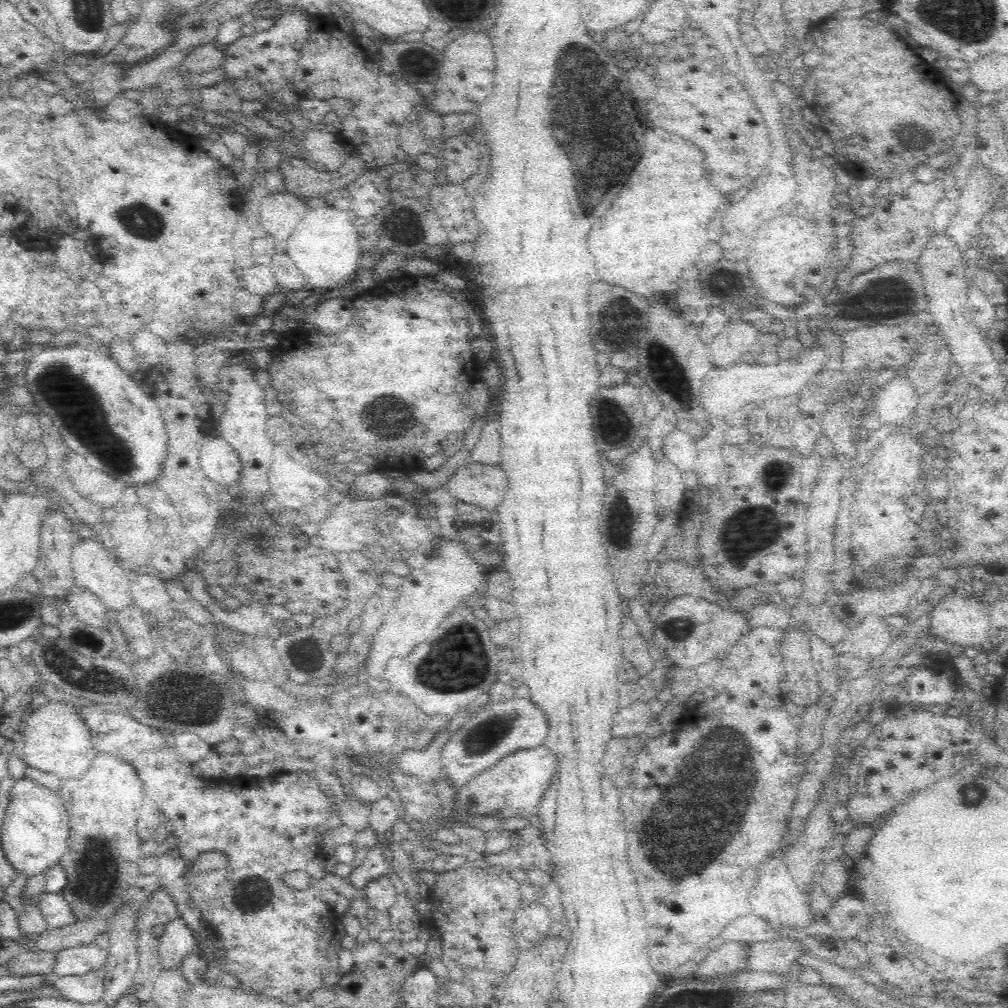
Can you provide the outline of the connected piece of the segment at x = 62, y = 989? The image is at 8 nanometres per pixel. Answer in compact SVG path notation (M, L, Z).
M95 970L83 975L54 976L51 986L64 1000L92 1004L104 994L103 980L104 970Z

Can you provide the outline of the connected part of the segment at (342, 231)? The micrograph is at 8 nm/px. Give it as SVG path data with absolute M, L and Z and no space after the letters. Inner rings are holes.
M312 210L306 212L306 216L300 220L296 226L294 234L288 238L288 254L296 262L296 266L302 270L307 289L315 296L338 292L359 270L358 260L360 260L361 244L360 237L356 232L356 225L352 224L351 216L342 210Z

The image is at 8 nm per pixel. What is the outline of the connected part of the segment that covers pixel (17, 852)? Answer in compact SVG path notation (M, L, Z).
M26 778L12 786L2 829L2 846L20 873L35 876L58 863L68 850L68 828L68 812L62 798L52 792L52 788L44 788Z

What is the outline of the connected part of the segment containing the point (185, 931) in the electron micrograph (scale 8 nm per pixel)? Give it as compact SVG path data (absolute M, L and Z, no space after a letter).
M176 918L158 936L159 954L164 969L178 969L180 962L196 950L197 940L184 920Z

